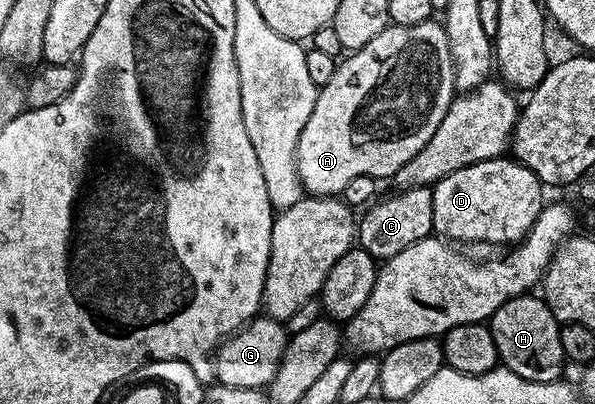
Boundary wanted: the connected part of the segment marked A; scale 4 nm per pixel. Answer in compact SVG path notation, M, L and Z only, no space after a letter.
M431 20L411 26L393 24L386 26L384 32L380 32L380 36L368 40L368 44L364 44L364 48L347 53L338 62L332 80L328 80L328 84L320 87L318 99L312 108L312 116L308 116L308 124L304 124L304 132L300 132L300 140L296 144L296 172L298 179L302 181L303 191L310 196L328 198L341 195L342 190L348 188L348 180L356 180L356 176L372 176L379 180L393 179L394 174L400 172L400 168L404 168L404 164L408 164L408 160L412 160L412 156L416 156L416 152L420 152L420 148L424 148L424 144L428 144L428 140L432 140L432 132L436 132L436 128L440 128L440 120L444 120L444 112L448 112L455 97L454 61L452 52L448 48L445 25L441 21Z

